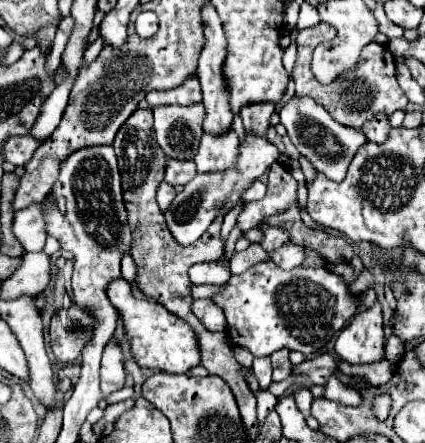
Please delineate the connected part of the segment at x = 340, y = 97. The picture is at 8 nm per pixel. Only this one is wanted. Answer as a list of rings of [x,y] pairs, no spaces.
[[[318,23],[308,29],[300,29],[296,35],[296,47],[298,47],[298,59],[292,71],[294,83],[296,83],[296,93],[312,97],[316,103],[320,103],[338,123],[352,127],[356,131],[362,131],[364,123],[374,119],[376,115],[384,113],[390,117],[398,109],[406,109],[408,99],[402,93],[402,89],[396,83],[396,61],[394,55],[386,45],[380,43],[368,43],[362,49],[362,57],[356,63],[356,69],[348,71],[344,77],[338,77],[330,85],[322,85],[316,81],[311,69],[312,51],[316,45],[322,41],[331,40],[335,37],[335,29],[332,29],[328,23]]]

